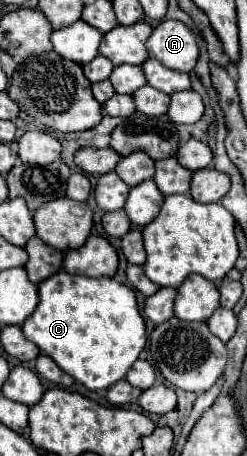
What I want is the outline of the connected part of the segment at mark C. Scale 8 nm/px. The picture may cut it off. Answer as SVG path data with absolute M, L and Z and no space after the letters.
M65 271L39 283L39 305L21 329L29 341L91 391L109 389L111 383L125 379L147 343L145 321L131 287L109 277L91 279Z

